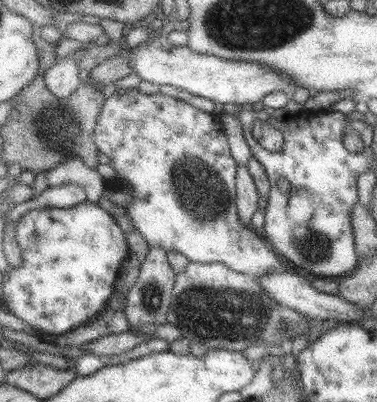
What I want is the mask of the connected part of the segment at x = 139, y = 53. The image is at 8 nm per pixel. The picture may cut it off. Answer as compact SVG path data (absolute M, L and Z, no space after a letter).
M165 33L153 42L143 43L141 47L129 51L133 73L141 79L157 85L173 85L179 89L205 97L217 103L232 103L239 106L262 101L262 97L272 91L290 94L301 87L291 83L287 77L261 66L259 63L222 59L215 55L199 54L187 45L173 45Z

